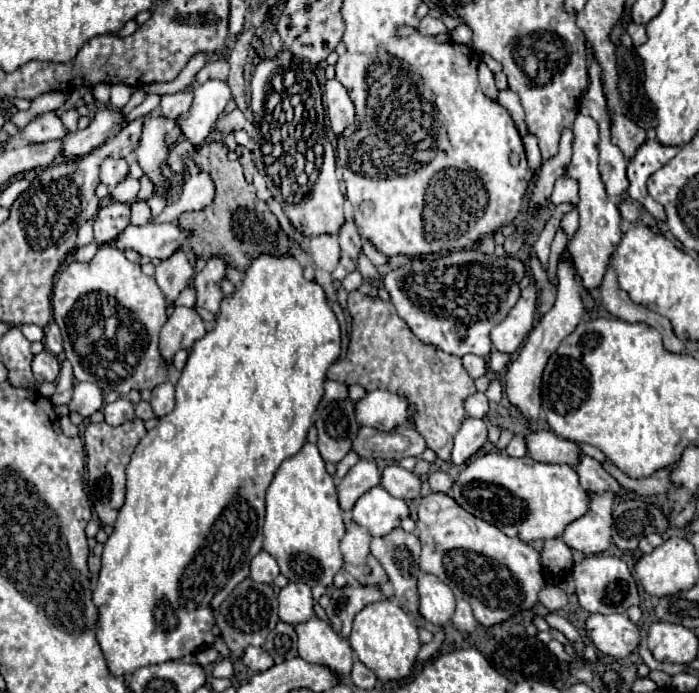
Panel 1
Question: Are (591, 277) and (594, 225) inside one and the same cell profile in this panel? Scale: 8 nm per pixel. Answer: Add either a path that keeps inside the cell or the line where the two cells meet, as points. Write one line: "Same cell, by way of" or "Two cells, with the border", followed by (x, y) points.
Same cell, by way of (601, 251)

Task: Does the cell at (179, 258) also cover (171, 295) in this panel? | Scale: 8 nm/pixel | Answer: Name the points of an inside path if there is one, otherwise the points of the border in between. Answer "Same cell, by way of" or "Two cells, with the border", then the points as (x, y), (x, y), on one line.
Same cell, by way of (179, 277)

